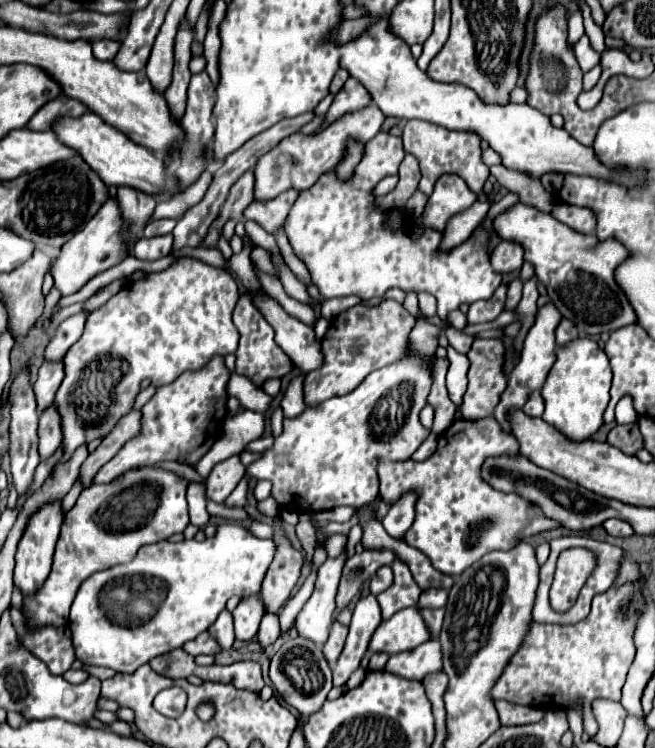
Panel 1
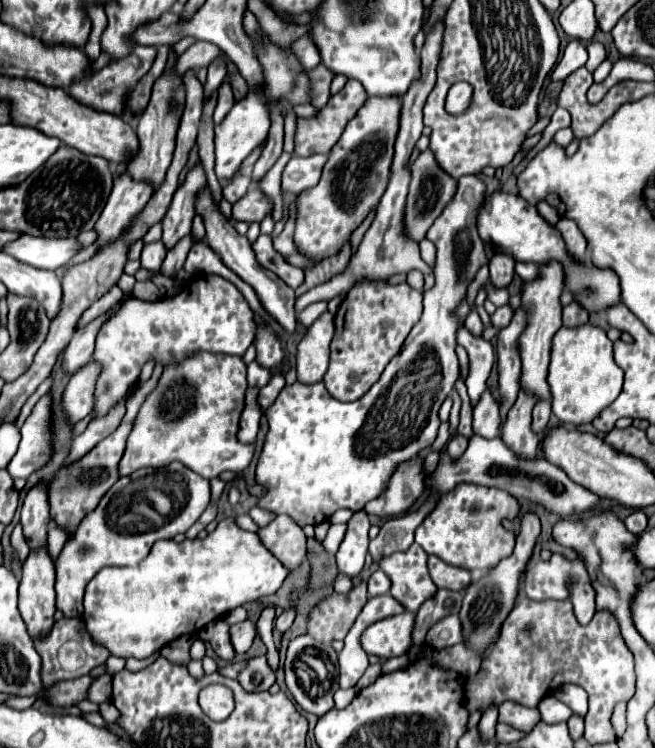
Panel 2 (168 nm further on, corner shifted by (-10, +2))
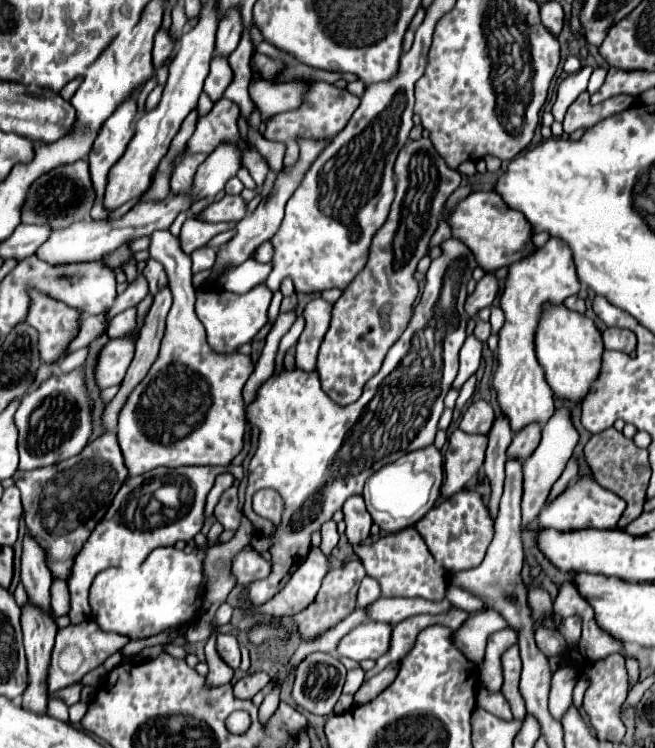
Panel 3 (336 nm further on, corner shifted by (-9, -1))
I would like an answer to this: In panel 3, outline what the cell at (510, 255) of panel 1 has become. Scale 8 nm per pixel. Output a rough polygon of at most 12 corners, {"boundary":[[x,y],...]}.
{"boundary":[[487,272],[465,300],[467,318],[497,298],[497,278]]}

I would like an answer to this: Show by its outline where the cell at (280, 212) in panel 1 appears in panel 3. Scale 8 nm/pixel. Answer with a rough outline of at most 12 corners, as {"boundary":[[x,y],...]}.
{"boundary":[[225,194],[209,202],[201,222],[239,222],[245,218],[241,196]]}

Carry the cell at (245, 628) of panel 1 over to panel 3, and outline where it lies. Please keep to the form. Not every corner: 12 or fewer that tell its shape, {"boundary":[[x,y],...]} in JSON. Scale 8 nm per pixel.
{"boundary":[[217,636],[217,652],[227,666],[239,668],[241,652],[235,636]]}

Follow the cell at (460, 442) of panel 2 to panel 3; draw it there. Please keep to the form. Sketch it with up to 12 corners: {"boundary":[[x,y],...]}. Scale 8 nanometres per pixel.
{"boundary":[[455,430],[445,452],[441,496],[461,492],[477,478],[485,434]]}

